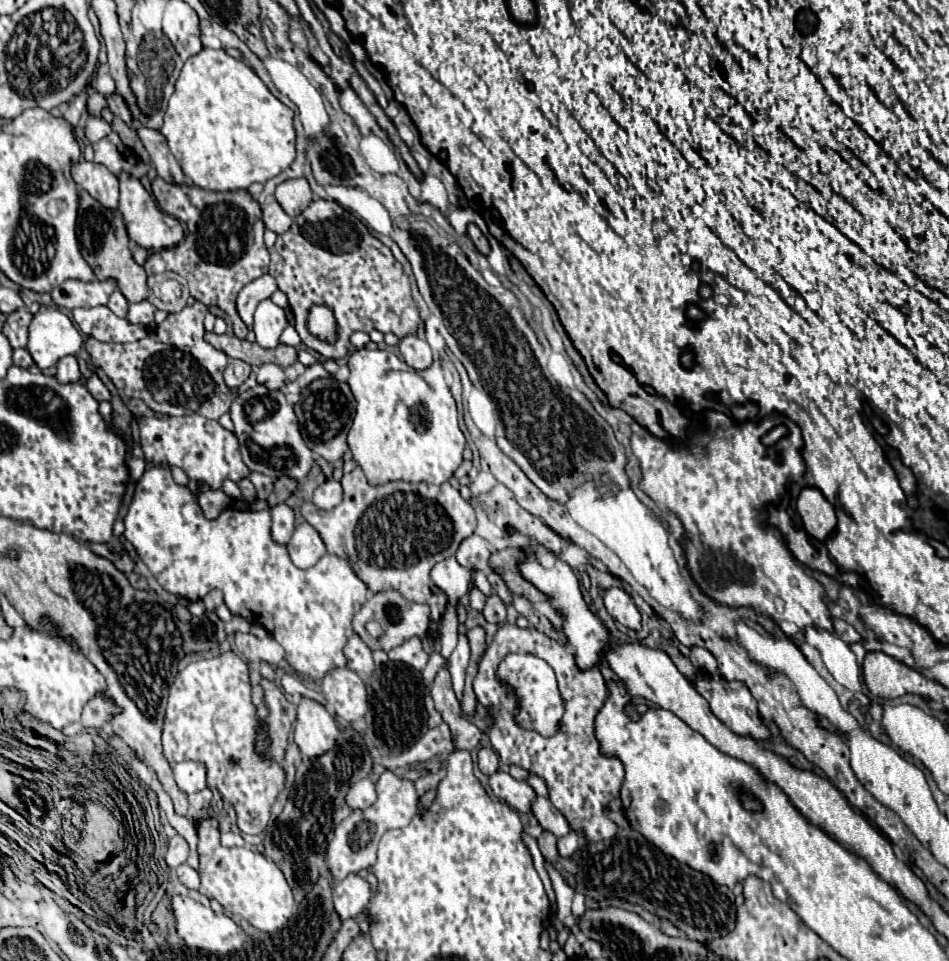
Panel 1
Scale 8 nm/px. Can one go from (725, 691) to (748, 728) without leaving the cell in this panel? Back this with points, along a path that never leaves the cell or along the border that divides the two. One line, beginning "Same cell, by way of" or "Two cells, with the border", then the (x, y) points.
Same cell, by way of (736, 719)

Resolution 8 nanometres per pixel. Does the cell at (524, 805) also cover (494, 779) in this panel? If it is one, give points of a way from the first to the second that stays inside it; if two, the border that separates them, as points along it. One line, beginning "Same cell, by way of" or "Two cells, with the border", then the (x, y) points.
Same cell, by way of (516, 801), (506, 783)

